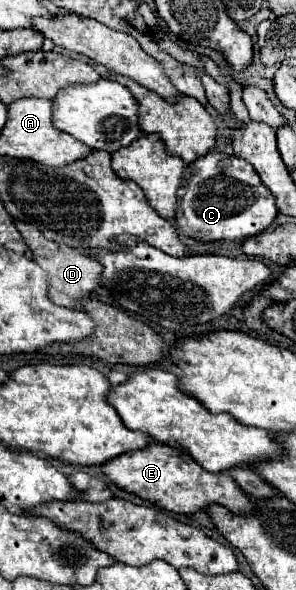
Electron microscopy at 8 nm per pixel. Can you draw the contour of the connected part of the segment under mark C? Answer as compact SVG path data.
M208 152L194 168L186 168L186 180L182 180L182 196L178 204L178 232L196 240L240 240L256 236L268 230L276 216L276 198L262 184L258 172L238 156L222 152Z

